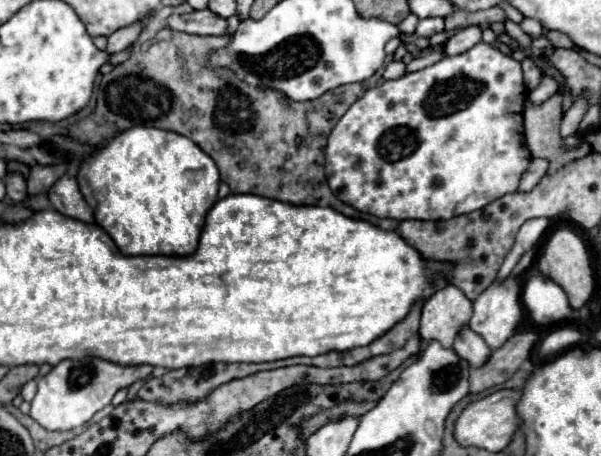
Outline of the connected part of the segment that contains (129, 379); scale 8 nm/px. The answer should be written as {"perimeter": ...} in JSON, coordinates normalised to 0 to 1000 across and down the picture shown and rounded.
{"perimeter":[[[143,783],[133,792],[100,792],[77,827],[63,831],[63,862],[53,875],[50,914],[63,923],[80,945],[113,945],[130,941],[146,928],[160,901],[183,888],[186,871],[196,853],[216,849],[223,836],[243,831],[253,818],[250,800],[230,805],[203,805],[173,787]]]}

